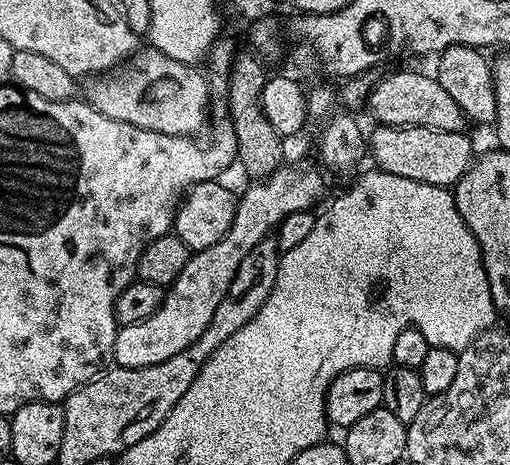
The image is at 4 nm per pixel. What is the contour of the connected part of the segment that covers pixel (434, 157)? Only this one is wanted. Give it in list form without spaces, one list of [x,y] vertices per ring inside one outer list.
[[[388,126],[374,127],[372,136],[368,137],[367,144],[371,149],[371,160],[378,169],[387,174],[399,174],[399,178],[415,178],[415,182],[427,182],[431,186],[452,189],[454,184],[463,178],[475,159],[473,144],[468,140],[465,132],[440,132],[430,128],[390,128]]]

